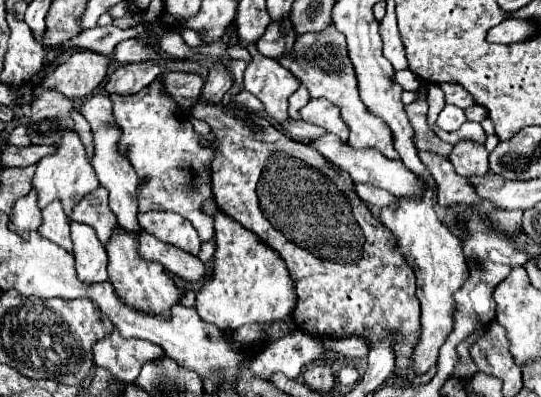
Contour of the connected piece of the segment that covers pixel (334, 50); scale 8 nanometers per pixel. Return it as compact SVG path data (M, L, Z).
M334 26L326 30L326 34L302 34L296 40L294 58L280 60L286 70L290 70L310 92L310 98L326 98L332 104L338 104L344 122L350 126L350 138L348 144L352 148L374 148L382 152L390 160L398 160L398 154L392 146L390 130L378 122L372 114L366 114L366 106L360 102L356 84L354 84L354 70L350 66L348 54L346 54L346 40Z

